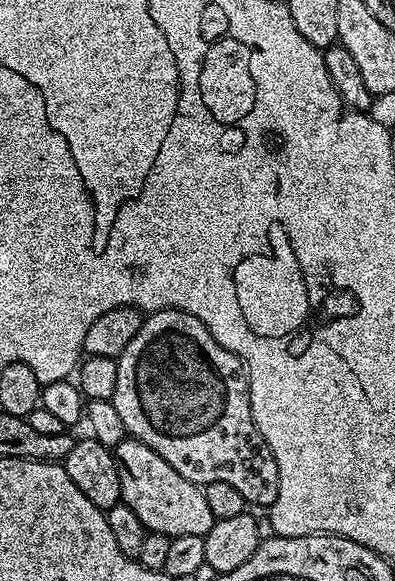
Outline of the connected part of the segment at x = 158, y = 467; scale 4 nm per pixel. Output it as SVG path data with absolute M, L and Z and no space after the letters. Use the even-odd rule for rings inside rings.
M128 435L116 444L114 450L118 467L120 499L134 511L140 524L149 533L161 533L167 537L198 535L204 537L210 531L213 517L203 488L190 479L182 479L162 455L158 455L146 443Z

